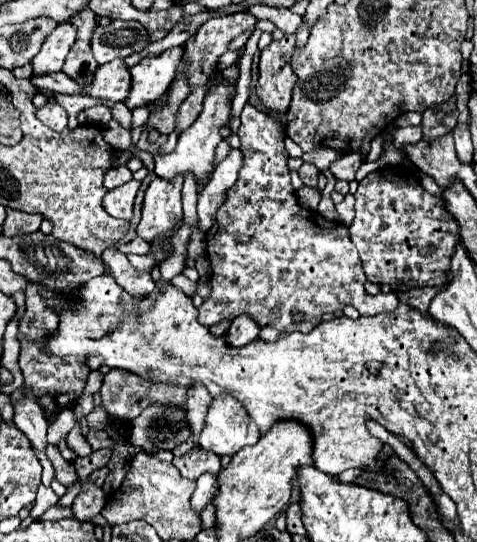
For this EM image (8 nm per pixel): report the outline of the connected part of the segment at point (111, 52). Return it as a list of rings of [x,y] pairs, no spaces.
[[[112,21],[108,27],[100,27],[92,35],[94,59],[104,65],[112,59],[124,59],[130,53],[142,51],[150,45],[148,29],[138,21]]]

